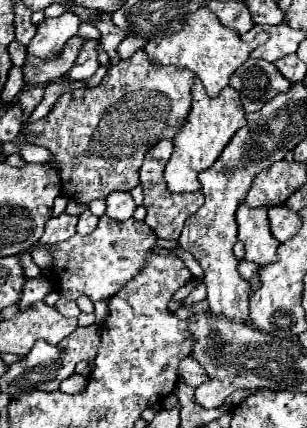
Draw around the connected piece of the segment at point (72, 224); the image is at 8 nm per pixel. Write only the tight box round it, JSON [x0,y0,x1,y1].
[42,213,78,243]

